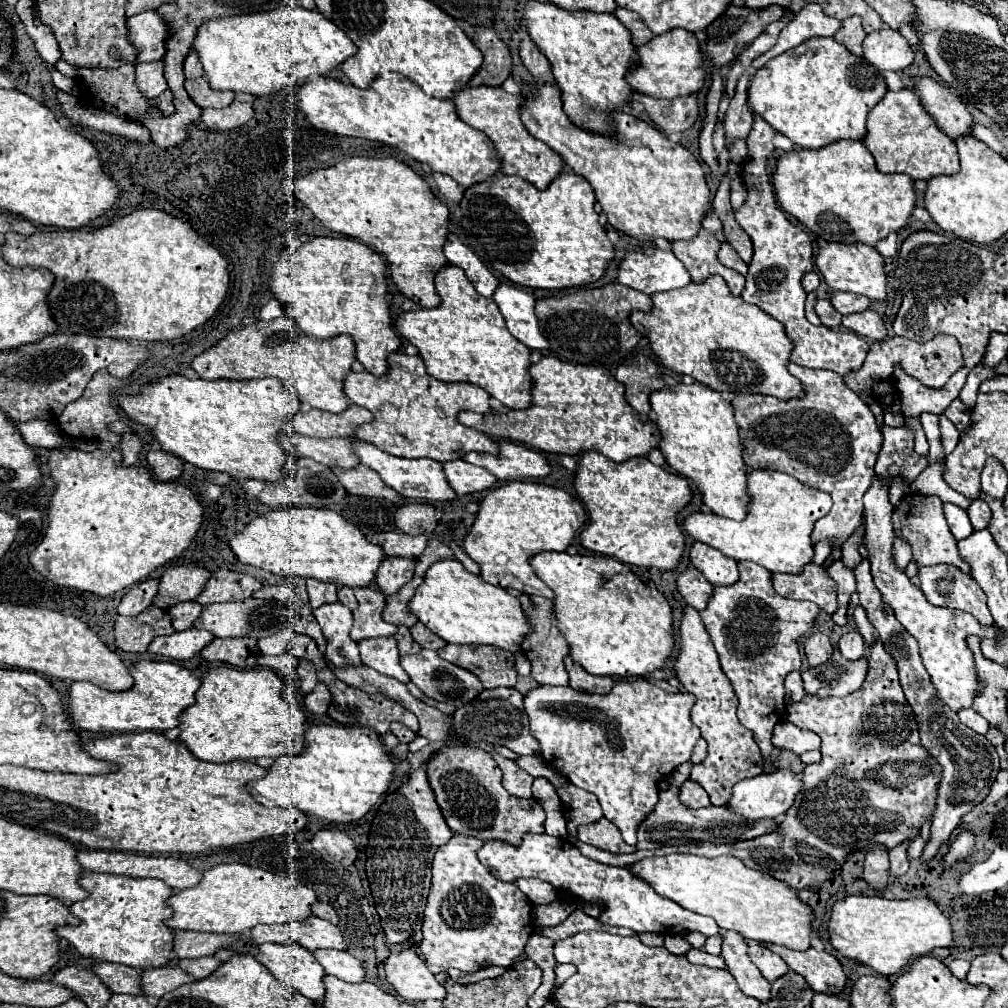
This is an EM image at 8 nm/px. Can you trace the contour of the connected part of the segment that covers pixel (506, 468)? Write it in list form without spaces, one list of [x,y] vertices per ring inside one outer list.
[[[497,441],[497,445],[499,445],[497,455],[471,451],[471,453],[465,453],[461,459],[471,465],[479,465],[487,469],[491,475],[495,475],[501,481],[549,475],[551,469],[541,453],[511,441]]]

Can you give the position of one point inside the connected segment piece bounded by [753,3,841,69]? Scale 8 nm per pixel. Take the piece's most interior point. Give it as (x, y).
(811, 21)

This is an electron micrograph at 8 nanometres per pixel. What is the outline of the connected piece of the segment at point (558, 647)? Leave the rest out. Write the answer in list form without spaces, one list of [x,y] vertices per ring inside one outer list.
[[[521,595],[519,599],[521,599],[523,613],[529,625],[533,627],[533,631],[527,633],[527,637],[521,643],[521,651],[533,665],[533,671],[531,671],[533,679],[539,685],[567,685],[567,671],[563,665],[563,659],[567,657],[567,641],[563,641],[563,635],[553,625],[553,611],[551,611],[553,601],[543,597],[527,597],[527,595]]]

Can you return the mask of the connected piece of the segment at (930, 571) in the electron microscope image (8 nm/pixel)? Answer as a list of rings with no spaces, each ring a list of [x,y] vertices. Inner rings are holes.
[[[953,565],[923,567],[919,569],[919,581],[921,591],[931,605],[971,613],[983,627],[989,627],[993,623],[983,589],[977,581],[973,581],[973,577],[969,577],[961,569]]]

